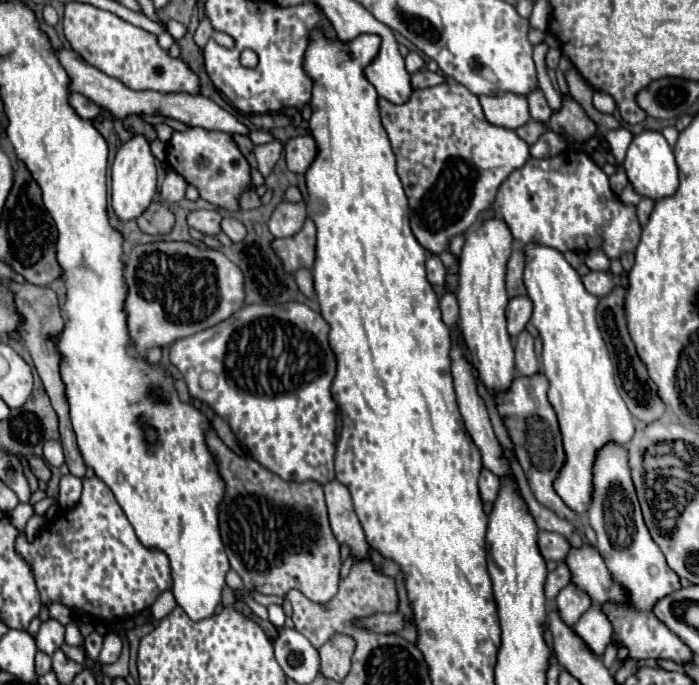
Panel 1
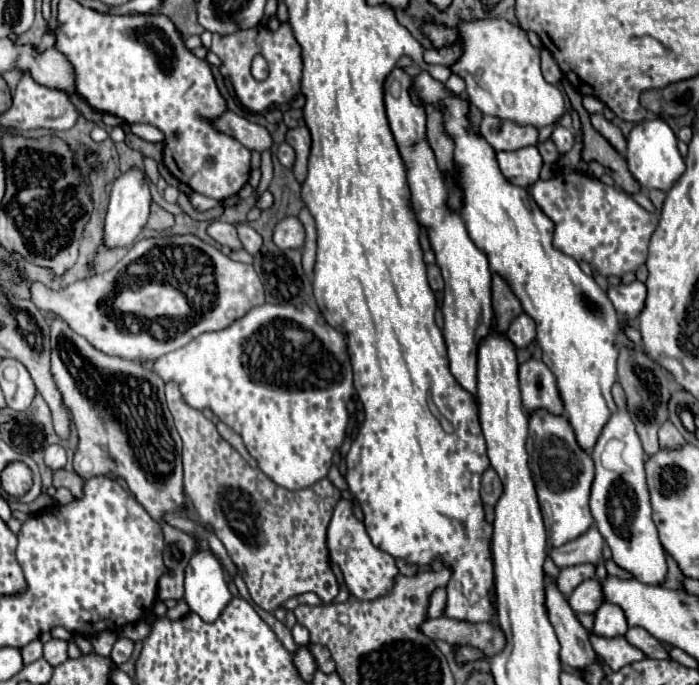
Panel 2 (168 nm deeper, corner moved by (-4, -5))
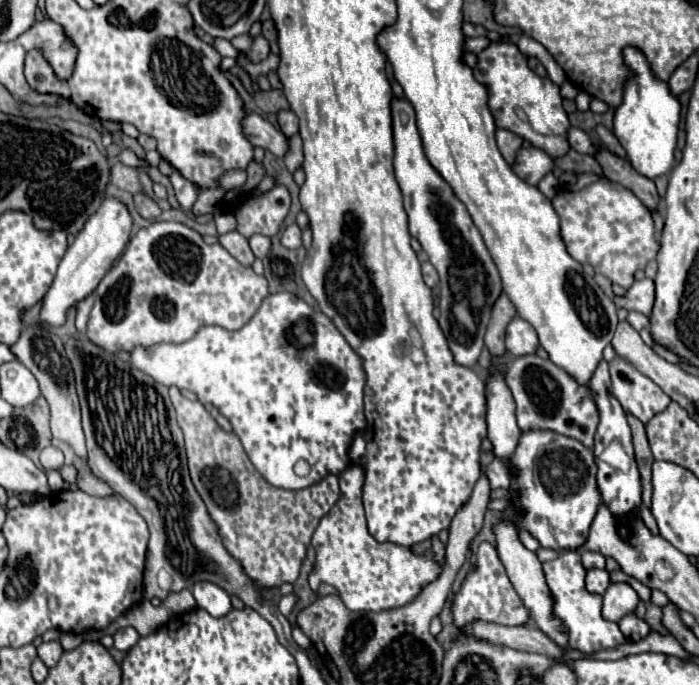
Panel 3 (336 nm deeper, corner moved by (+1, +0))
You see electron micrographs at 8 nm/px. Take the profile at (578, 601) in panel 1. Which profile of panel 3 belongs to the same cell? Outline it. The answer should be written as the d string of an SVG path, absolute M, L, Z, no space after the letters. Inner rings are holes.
M590 570L586 574L586 590L590 594L602 596L608 586L610 586L610 578L608 578L608 572L606 570Z

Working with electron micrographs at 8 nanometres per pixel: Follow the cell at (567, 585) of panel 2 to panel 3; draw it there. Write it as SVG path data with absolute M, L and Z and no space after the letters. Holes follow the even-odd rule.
M582 552L582 566L586 570L604 568L604 556L600 552Z

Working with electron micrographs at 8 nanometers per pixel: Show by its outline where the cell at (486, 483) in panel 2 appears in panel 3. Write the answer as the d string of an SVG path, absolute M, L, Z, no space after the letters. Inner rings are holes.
M494 458L488 466L486 466L486 476L490 480L492 488L508 488L510 486L510 476L508 476L508 468L502 460Z

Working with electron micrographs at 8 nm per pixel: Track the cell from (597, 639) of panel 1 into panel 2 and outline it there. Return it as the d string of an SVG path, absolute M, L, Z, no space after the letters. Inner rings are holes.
M605 601L597 609L597 613L595 613L595 627L593 627L593 631L597 635L617 637L617 635L625 635L627 629L629 629L627 617L625 617L625 613L623 613L623 609L619 605Z

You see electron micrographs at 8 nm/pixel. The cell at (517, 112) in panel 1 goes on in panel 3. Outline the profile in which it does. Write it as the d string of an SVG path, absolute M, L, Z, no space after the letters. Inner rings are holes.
M496 128L496 144L498 144L498 150L500 150L500 154L504 156L504 160L508 164L514 162L516 152L520 150L522 142L524 140L518 134L514 134L510 130L504 130L504 128Z

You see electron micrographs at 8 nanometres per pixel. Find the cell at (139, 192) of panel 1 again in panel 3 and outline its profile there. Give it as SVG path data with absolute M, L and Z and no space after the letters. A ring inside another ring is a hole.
M104 198L98 212L94 212L82 232L76 236L72 246L66 250L58 272L54 276L54 282L50 290L44 296L44 306L40 312L40 320L48 326L62 326L66 318L66 310L74 306L78 300L92 294L92 290L98 286L102 276L110 270L112 262L122 254L130 240L132 232L132 216L128 212L128 206L120 202L118 198Z

